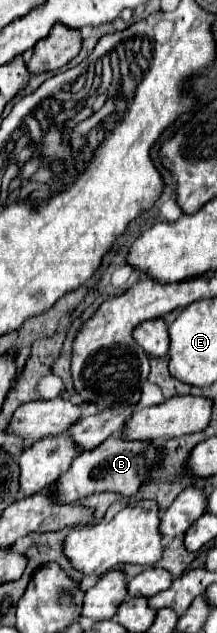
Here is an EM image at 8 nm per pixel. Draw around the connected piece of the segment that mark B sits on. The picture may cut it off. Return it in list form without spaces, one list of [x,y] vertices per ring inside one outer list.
[[[110,437],[106,439],[100,447],[92,451],[82,451],[70,465],[70,469],[60,475],[60,479],[50,487],[50,493],[54,497],[54,503],[76,503],[82,497],[88,497],[92,493],[100,491],[114,491],[122,493],[126,497],[134,497],[136,491],[142,485],[144,471],[148,471],[148,465],[158,463],[160,453],[154,445],[150,445],[144,451],[144,443],[140,441],[126,441],[120,437]]]

